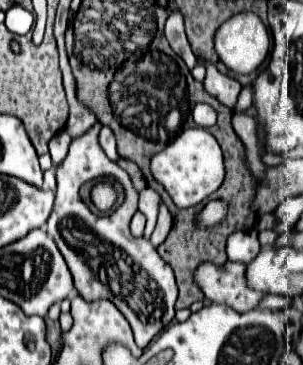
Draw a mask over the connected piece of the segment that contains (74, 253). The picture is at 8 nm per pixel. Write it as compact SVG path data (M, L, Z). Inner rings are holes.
M96 124L84 136L72 140L66 162L58 168L56 180L56 202L54 210L46 222L48 234L54 238L60 248L76 290L88 302L106 298L116 304L116 308L126 316L132 326L134 340L138 348L146 348L148 342L164 330L174 320L174 302L178 288L174 282L172 268L158 256L156 248L148 240L134 238L130 234L130 220L138 210L138 192L132 188L132 182L124 170L120 170L98 144L100 124ZM96 178L114 178L124 188L124 202L118 212L110 216L96 216L82 204L78 196L80 184Z

